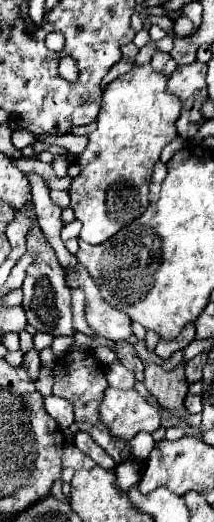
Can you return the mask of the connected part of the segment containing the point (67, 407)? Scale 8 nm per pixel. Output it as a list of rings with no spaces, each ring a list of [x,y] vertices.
[[[49,395],[43,399],[43,407],[57,421],[57,425],[61,429],[67,429],[73,423],[73,407],[71,407],[71,403],[67,403],[67,399]]]

